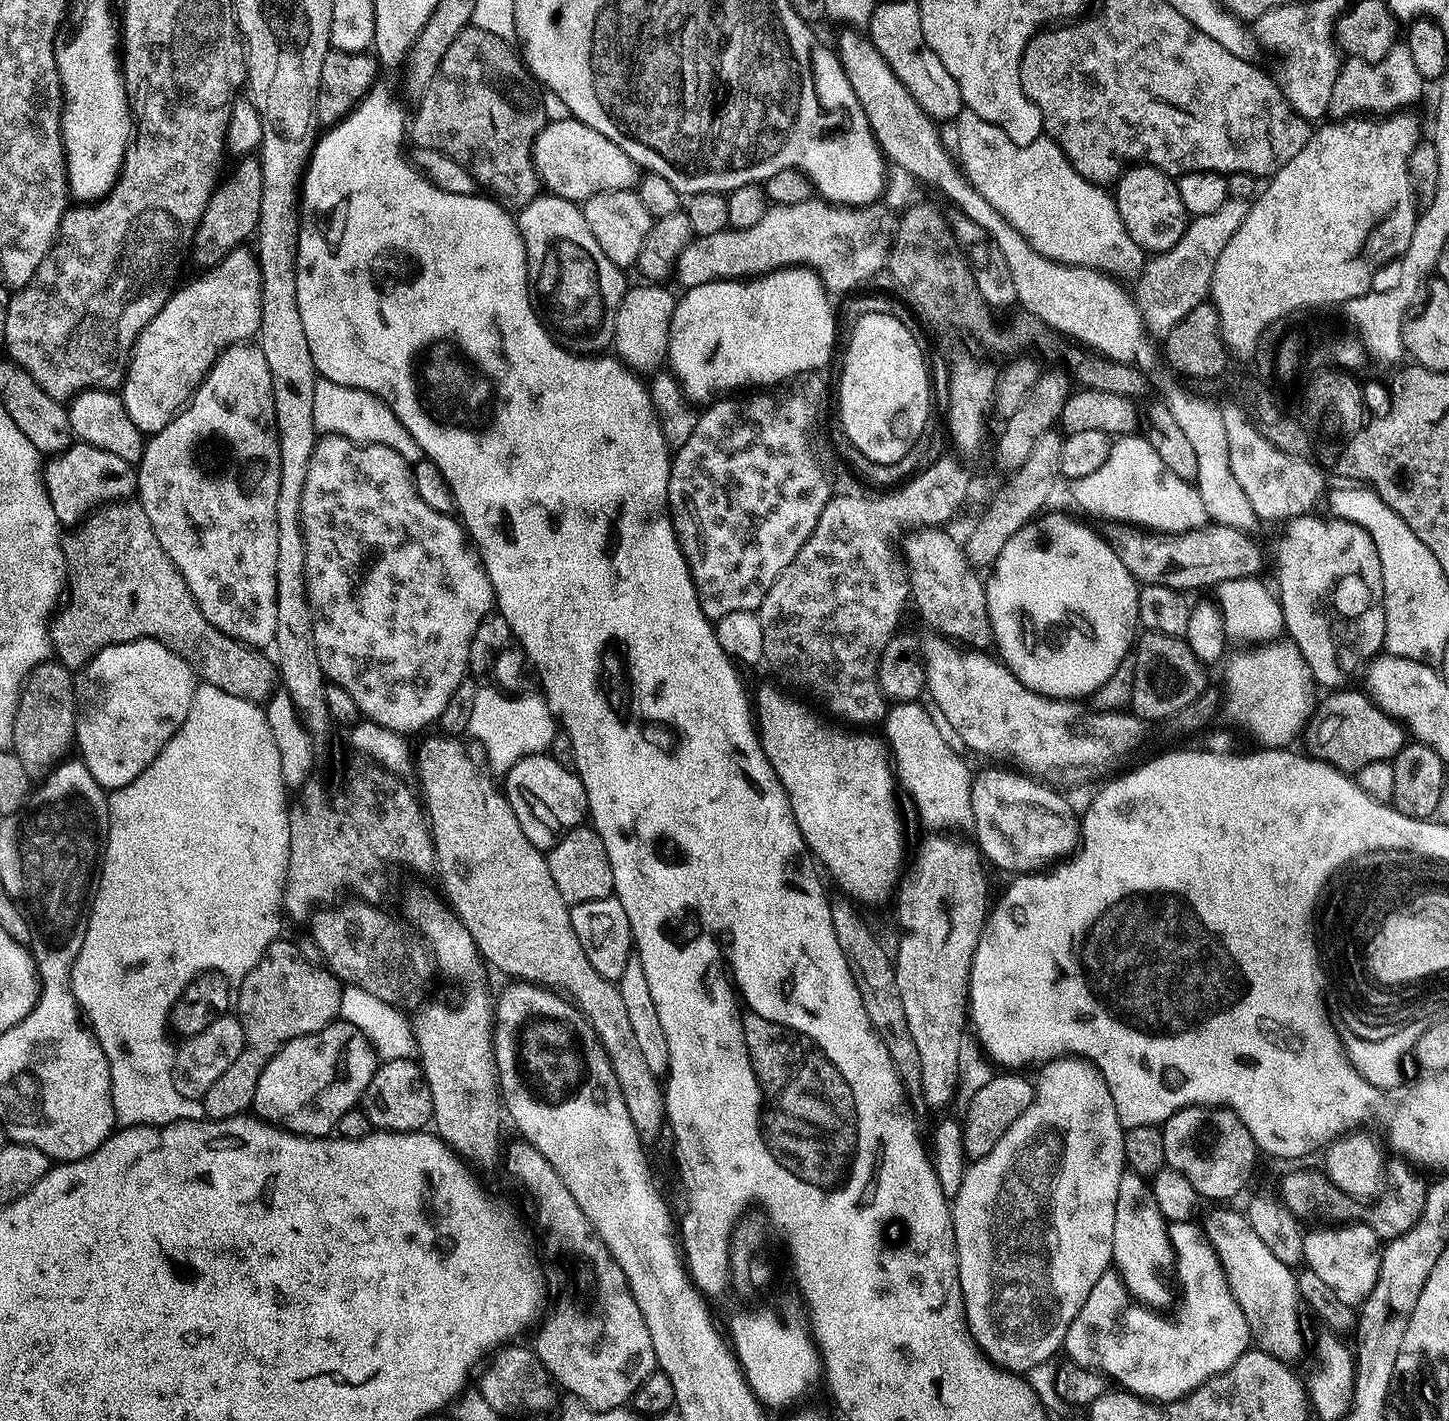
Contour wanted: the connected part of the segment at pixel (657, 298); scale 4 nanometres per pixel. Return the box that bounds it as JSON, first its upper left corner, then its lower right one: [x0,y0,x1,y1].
[614,282,677,374]

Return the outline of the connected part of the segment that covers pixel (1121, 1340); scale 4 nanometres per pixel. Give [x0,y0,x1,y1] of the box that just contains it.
[1063,1220,1252,1402]

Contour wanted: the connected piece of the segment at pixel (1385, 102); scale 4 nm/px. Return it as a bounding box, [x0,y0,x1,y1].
[1329,42,1426,118]

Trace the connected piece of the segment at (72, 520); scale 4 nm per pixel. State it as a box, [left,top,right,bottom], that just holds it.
[43,442,136,526]

